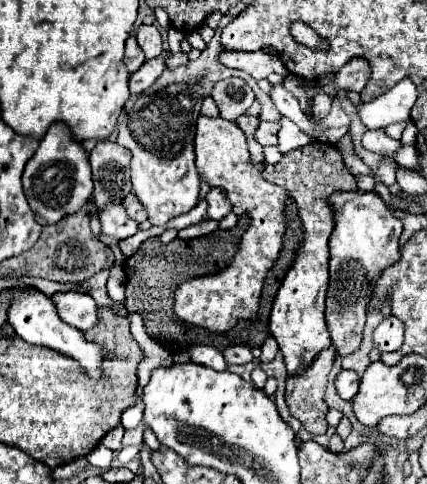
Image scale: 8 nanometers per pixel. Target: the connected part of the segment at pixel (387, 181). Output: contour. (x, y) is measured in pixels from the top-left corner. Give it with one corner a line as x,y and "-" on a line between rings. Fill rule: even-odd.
386,159
380,163
380,169
376,169
374,171
374,177
378,179
378,181
382,181
384,185
394,185
396,183
396,175
394,175
394,165
392,163
388,163

